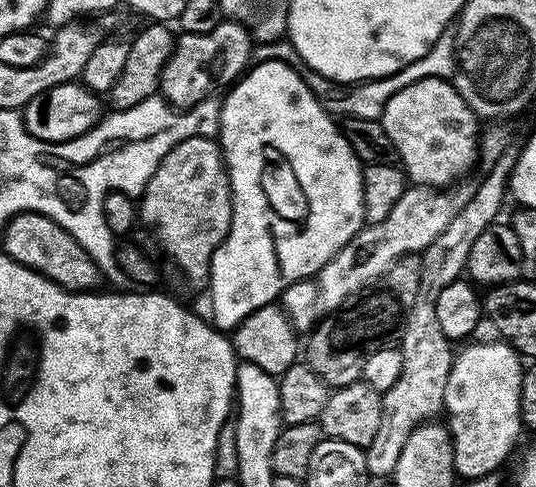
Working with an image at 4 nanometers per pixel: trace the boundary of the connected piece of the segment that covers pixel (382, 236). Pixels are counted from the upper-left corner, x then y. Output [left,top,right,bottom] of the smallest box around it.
[316,185,466,312]

